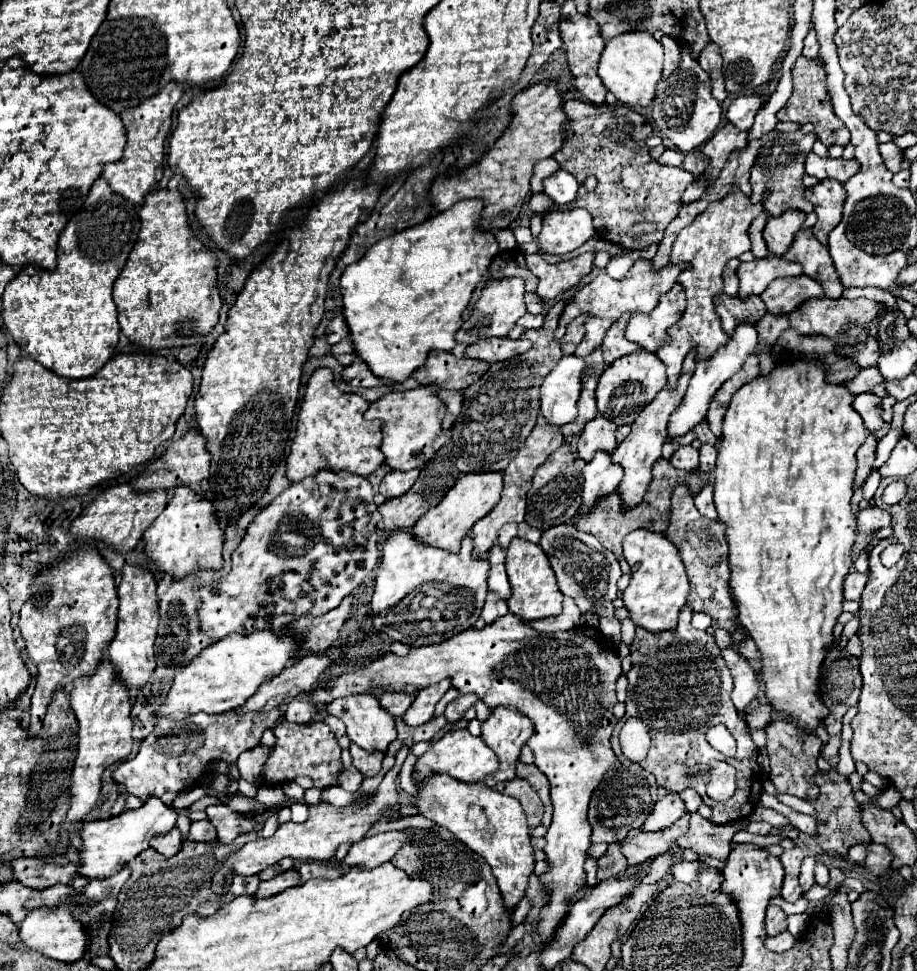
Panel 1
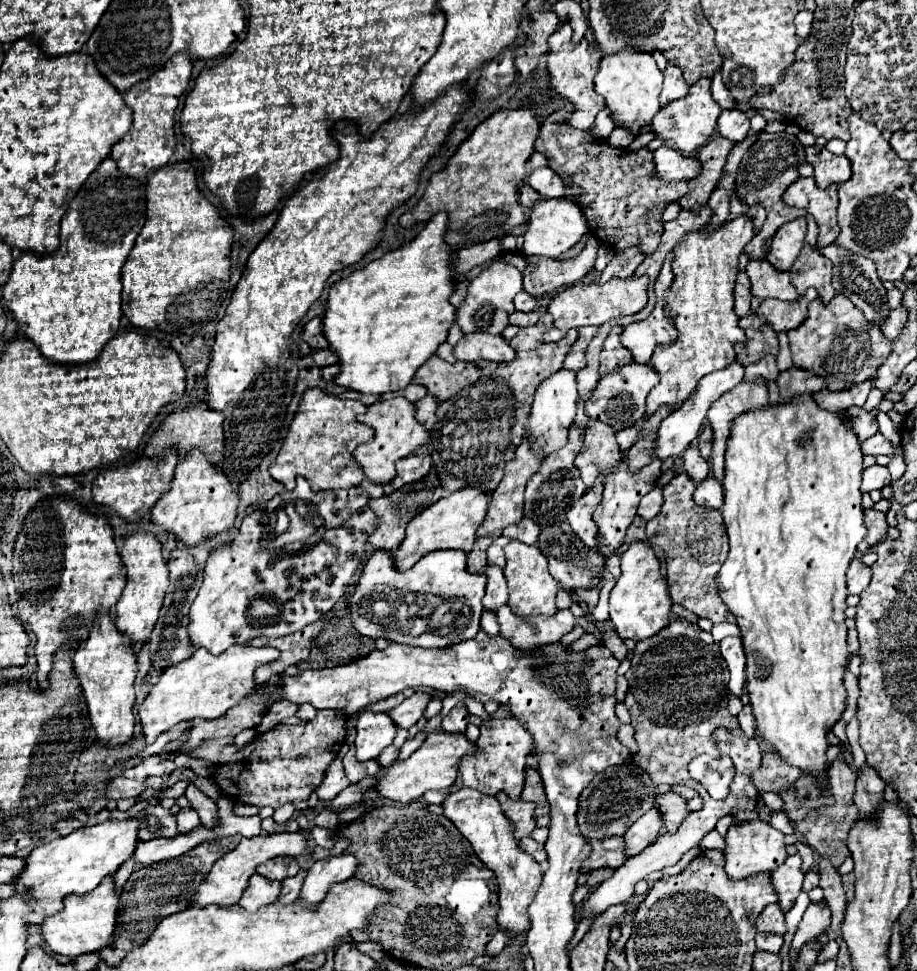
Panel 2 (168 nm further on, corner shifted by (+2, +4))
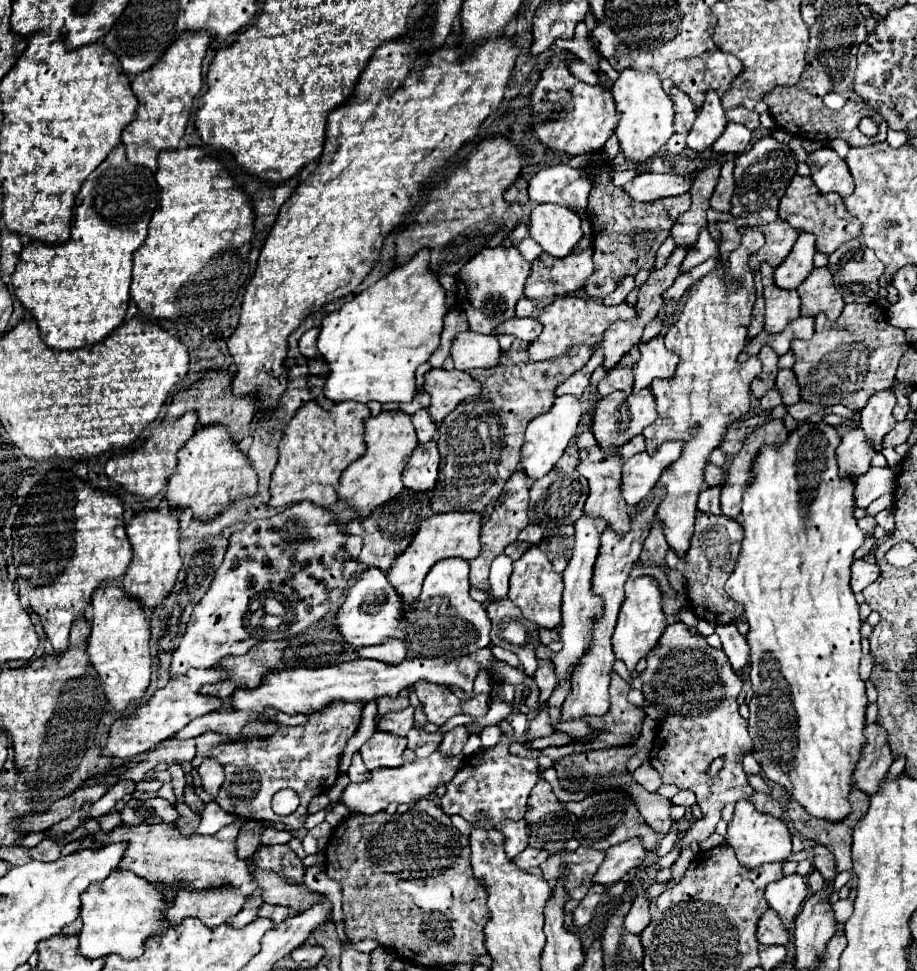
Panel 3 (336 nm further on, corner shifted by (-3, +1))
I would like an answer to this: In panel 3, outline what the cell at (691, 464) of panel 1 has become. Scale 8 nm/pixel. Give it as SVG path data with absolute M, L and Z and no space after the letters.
M706 463L706 475L704 475L704 479L706 479L706 485L708 487L714 487L714 485L722 485L724 483L724 473L722 473L722 469L720 467L716 467L714 463Z

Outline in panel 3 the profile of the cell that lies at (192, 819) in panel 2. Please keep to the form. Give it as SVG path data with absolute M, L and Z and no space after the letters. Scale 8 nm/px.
M178 801L176 803L176 811L180 813L180 819L178 819L178 831L182 833L182 835L192 835L192 833L196 833L196 829L198 829L198 823L200 823L200 815L198 813L194 813L186 803L182 803L182 801Z

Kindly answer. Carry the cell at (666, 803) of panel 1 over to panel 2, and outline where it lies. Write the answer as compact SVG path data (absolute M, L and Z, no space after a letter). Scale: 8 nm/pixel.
M651 808L647 814L643 814L637 822L631 824L631 828L623 834L625 838L625 856L637 856L643 852L649 844L657 840L657 836L665 830L665 824L661 822L661 816L655 808Z

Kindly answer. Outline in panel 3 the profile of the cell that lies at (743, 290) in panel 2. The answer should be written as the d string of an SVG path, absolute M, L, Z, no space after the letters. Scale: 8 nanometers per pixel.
M758 297L752 309L752 321L750 321L750 329L748 329L748 337L756 337L764 327L764 297Z

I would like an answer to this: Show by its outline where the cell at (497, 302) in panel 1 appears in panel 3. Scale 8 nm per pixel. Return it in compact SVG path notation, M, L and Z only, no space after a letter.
M516 247L504 249L482 249L468 261L458 273L458 299L468 315L470 331L474 333L494 333L494 329L506 319L514 317L514 305L524 297L524 281L530 273L530 263L522 259Z

